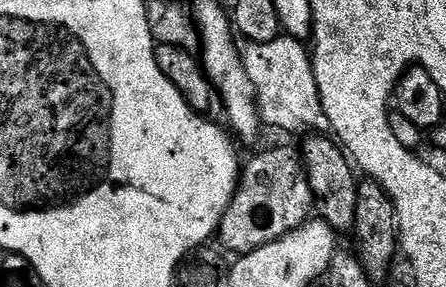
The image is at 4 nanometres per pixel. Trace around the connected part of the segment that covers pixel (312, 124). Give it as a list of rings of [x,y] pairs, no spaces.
[[[280,35],[275,41],[269,41],[263,45],[251,44],[249,46],[250,50],[248,48],[245,50],[244,60],[246,63],[246,70],[248,71],[248,75],[252,79],[252,83],[258,92],[258,114],[262,116],[263,126],[270,128],[271,125],[272,128],[279,129],[279,131],[282,133],[302,133],[301,135],[325,134],[327,130],[329,130],[330,124],[328,123],[328,115],[324,113],[324,107],[320,101],[320,91],[317,87],[316,75],[314,74],[314,62],[312,60],[311,54],[308,52],[307,46],[305,49],[305,47],[302,46],[296,38],[286,36],[287,35]]]

